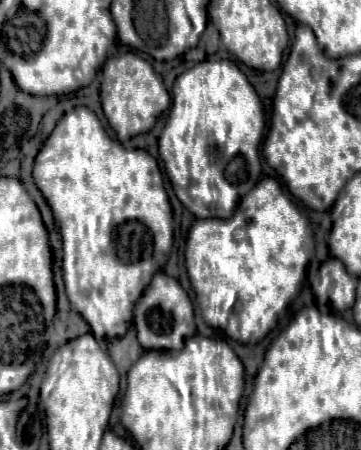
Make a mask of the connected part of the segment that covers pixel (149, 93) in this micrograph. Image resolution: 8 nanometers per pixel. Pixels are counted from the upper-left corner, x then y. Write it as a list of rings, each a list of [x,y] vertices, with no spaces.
[[[132,52],[124,56],[114,56],[104,62],[102,68],[102,88],[100,100],[104,116],[110,122],[112,130],[118,134],[118,140],[124,142],[136,134],[148,132],[156,118],[170,106],[168,90],[162,84],[162,78],[152,70],[152,64]]]

